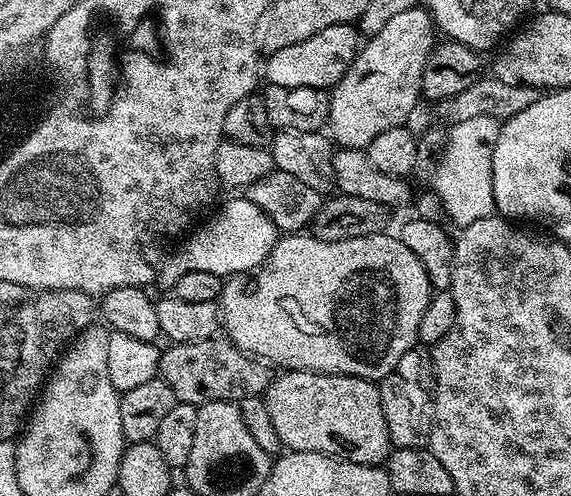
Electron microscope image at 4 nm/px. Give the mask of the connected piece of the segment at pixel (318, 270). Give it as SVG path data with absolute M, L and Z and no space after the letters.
M378 232L372 236L324 242L310 234L287 234L276 240L273 250L258 268L250 272L237 272L234 276L226 277L223 295L217 301L221 309L221 328L226 339L237 345L247 355L254 356L276 369L279 367L279 370L329 372L337 376L356 376L376 382L382 380L395 369L397 362L401 362L401 354L405 354L405 350L416 347L421 314L425 314L425 306L429 306L433 295L429 274L425 274L425 266L421 266L421 258L417 258L417 254L413 254L413 250L409 250L409 246L405 246L405 242L401 242L398 235L387 235Z

